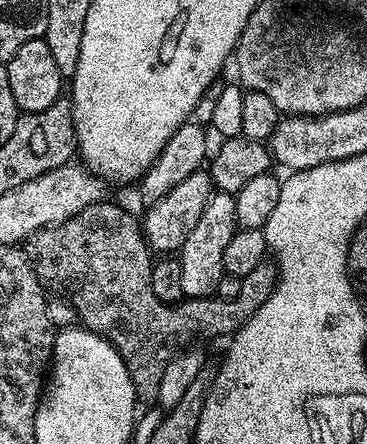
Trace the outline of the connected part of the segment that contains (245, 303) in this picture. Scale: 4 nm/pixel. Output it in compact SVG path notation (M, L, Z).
M103 200L101 202L97 202L96 204L92 204L88 208L84 208L76 216L72 216L68 220L61 222L59 226L43 226L37 234L33 235L33 237L29 239L28 247L29 246L30 250L28 249L28 257L30 260L30 265L33 266L39 282L43 284L49 284L49 282L70 282L73 280L73 278L77 278L76 282L78 284L78 290L76 292L76 300L78 303L82 304L80 312L78 308L78 316L79 318L81 316L83 320L81 323L85 329L92 331L96 335L100 335L102 338L108 339L108 341L116 348L119 356L125 360L125 367L128 369L129 378L132 380L135 399L139 403L153 403L157 399L159 394L160 380L163 379L164 368L167 367L167 364L171 361L175 354L179 353L184 347L187 347L191 343L189 341L196 334L220 334L227 337L237 333L239 327L246 323L247 320L249 320L251 316L256 313L260 304L262 304L264 300L268 298L276 281L273 267L271 265L268 267L268 264L263 264L253 269L248 276L242 278L242 289L240 290L240 294L238 294L236 299L223 300L217 296L211 296L206 298L186 298L175 304L161 301L156 298L156 294L152 290L151 272L153 270L154 260L139 219L137 222L137 220L134 219L124 207L117 206L116 203L109 202L109 200Z

